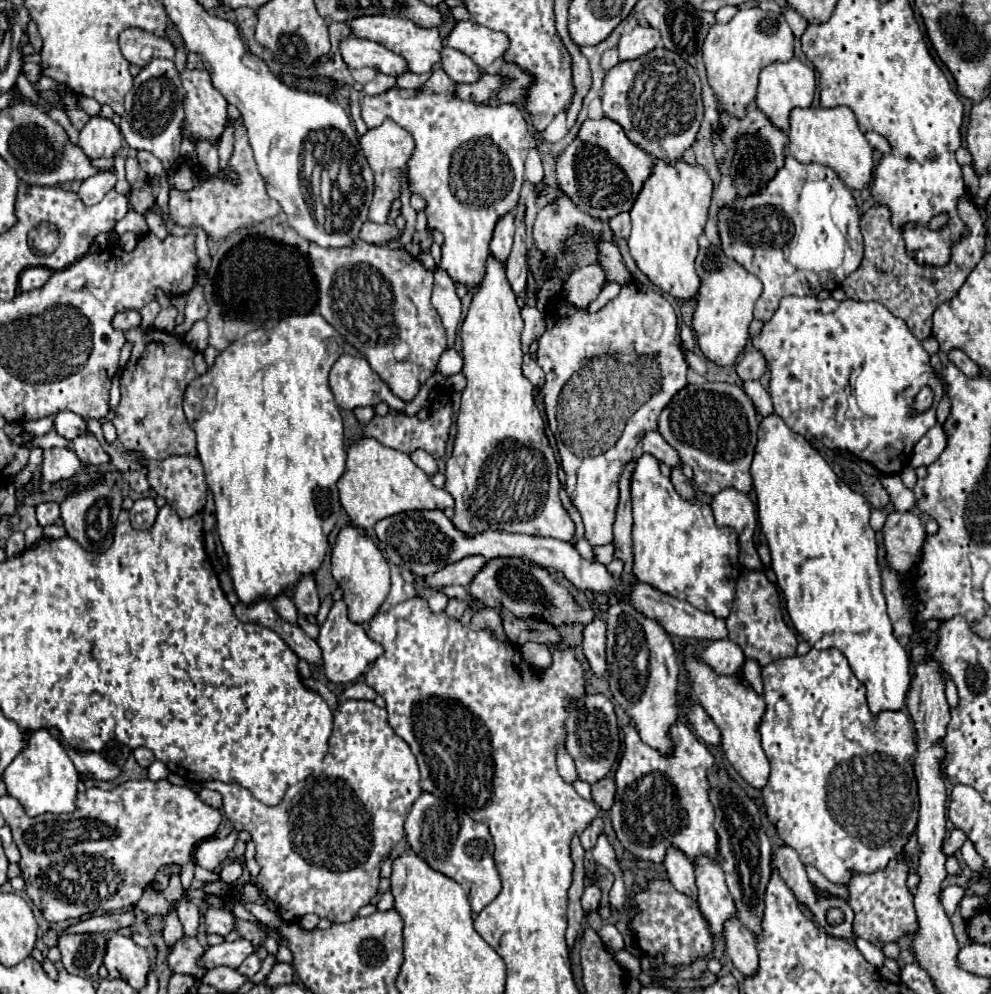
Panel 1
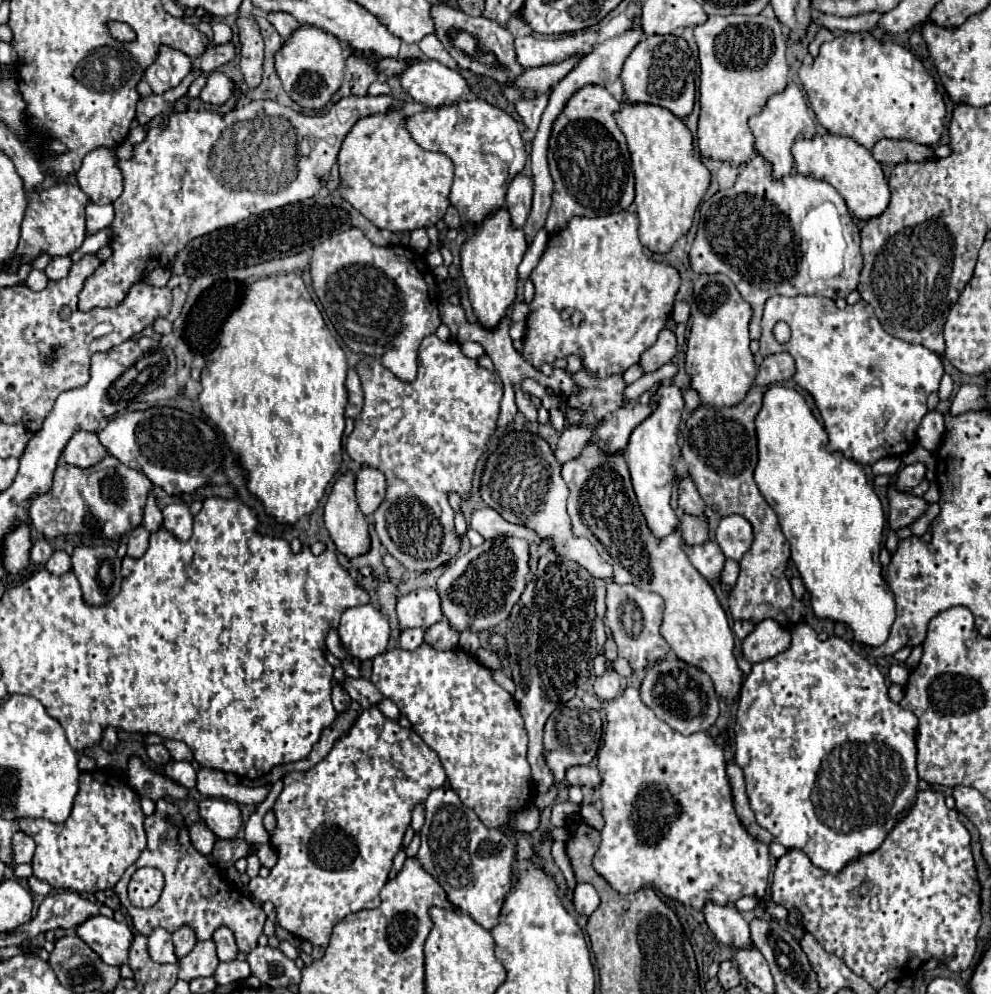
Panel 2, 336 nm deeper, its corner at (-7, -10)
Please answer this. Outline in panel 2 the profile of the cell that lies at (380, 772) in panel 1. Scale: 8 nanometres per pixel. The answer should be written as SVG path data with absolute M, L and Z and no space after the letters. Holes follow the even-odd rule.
M371 707L361 713L347 737L339 739L321 763L305 773L289 773L283 781L283 793L273 805L277 827L271 835L271 847L279 859L265 879L251 879L247 889L255 899L275 905L277 923L283 929L309 941L313 947L327 947L333 927L345 915L369 909L369 905L373 905L373 909L379 907L379 891L387 883L393 857L411 823L411 811L415 803L423 803L433 789L443 787L445 771L439 755L435 755L417 733L387 719L377 707Z

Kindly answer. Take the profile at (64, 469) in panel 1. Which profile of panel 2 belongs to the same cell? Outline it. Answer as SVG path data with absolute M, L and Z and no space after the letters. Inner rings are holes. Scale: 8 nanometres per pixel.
M77 431L65 451L63 451L63 459L69 463L69 465L75 465L75 467L93 467L97 465L101 459L107 457L107 449L99 443L99 437L97 433L89 433L89 431Z

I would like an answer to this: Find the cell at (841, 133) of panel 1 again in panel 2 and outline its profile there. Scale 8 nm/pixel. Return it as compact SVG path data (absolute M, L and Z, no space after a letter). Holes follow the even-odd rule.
M831 133L813 137L813 139L799 139L793 145L793 159L795 159L797 173L827 181L829 185L833 185L837 193L845 199L845 205L849 207L853 217L867 221L867 219L879 217L887 209L891 193L889 193L885 173L881 165L873 159L871 151L855 143L853 139L837 137Z

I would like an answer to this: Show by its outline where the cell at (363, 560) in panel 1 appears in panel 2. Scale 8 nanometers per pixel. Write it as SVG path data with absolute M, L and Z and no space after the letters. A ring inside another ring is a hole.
M345 471L335 479L323 519L335 547L345 553L345 557L353 559L369 549L367 519L357 505L353 471Z

